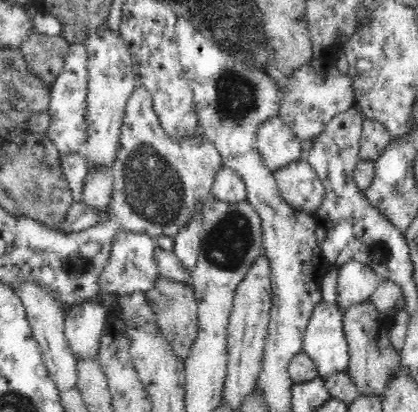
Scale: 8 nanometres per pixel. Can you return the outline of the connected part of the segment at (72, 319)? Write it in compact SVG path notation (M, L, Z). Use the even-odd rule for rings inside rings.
M84 301L72 305L64 316L65 336L70 351L78 357L92 356L97 360L99 339L104 332L107 310L100 302Z

